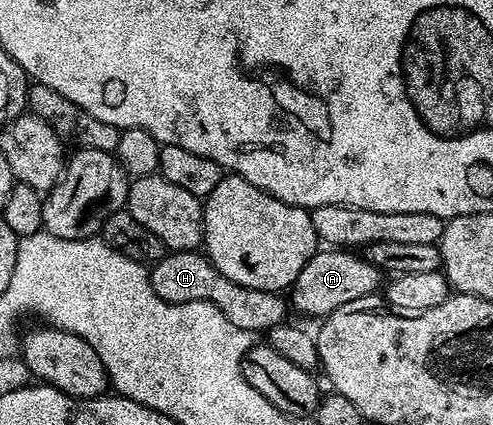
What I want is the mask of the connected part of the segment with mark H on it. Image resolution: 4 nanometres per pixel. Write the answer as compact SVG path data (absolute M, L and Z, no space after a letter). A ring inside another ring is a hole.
M168 251L163 257L155 261L154 264L150 265L149 271L153 292L157 294L159 298L170 304L180 304L181 302L209 302L213 306L217 306L217 310L221 310L221 314L225 314L225 318L229 318L229 322L233 322L233 326L241 326L241 330L252 334L258 334L258 332L261 332L261 334L268 333L270 328L277 327L278 324L284 323L283 304L285 308L285 300L280 293L253 290L249 286L241 286L237 282L225 278L221 274L221 270L213 267L211 261L207 259L202 251Z

